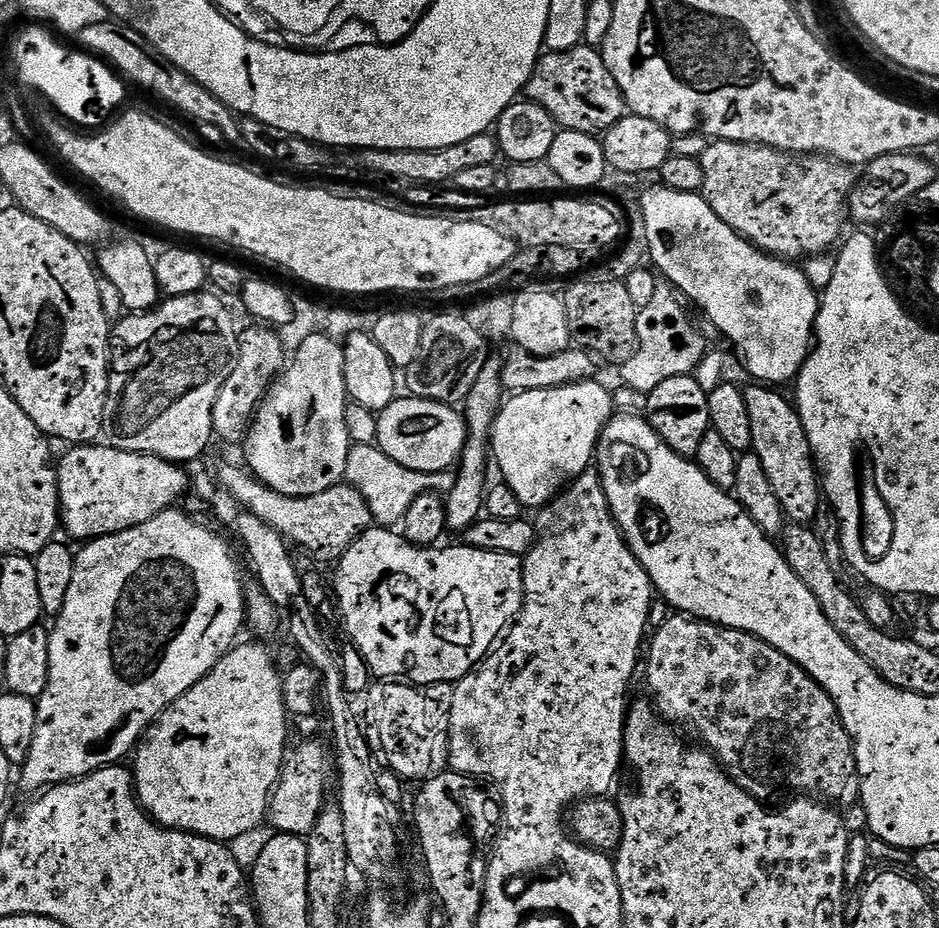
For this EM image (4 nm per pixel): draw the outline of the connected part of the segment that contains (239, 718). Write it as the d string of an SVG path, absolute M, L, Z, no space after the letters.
M240 642L233 647L232 651L225 654L193 688L186 690L186 694L182 694L182 698L178 698L170 707L165 708L164 713L152 723L134 749L136 799L139 800L141 808L156 821L157 825L174 828L181 832L192 832L195 836L204 836L208 840L229 842L228 840L236 840L239 836L254 831L260 823L262 825L265 823L268 814L268 801L272 799L272 792L280 780L280 769L284 766L286 749L289 747L288 721L290 721L290 715L284 705L283 684L281 670L276 669L271 654L262 645Z

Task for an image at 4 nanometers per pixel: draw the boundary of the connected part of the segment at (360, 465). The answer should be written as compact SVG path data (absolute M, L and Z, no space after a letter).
M357 444L349 451L344 480L358 489L372 512L372 519L380 526L396 526L403 521L404 511L414 498L425 495L429 490L451 488L454 476L446 472L415 472L381 452L376 444Z

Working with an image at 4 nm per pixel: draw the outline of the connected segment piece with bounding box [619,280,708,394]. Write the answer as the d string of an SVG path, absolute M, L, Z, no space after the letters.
M657 281L651 302L637 311L636 350L620 366L619 372L623 382L641 394L652 392L666 378L693 375L708 350L703 336L695 332L691 320L686 316L680 304L682 302L672 300L675 296L675 289L667 281Z

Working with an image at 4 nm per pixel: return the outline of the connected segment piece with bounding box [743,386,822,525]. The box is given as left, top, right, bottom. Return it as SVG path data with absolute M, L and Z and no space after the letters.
M752 386L743 389L746 411L750 414L751 451L762 462L766 478L770 478L770 487L782 506L785 517L798 524L811 525L816 511L822 504L822 484L818 479L818 465L812 455L808 435L800 425L800 414L793 401L779 396L779 391L768 386Z

